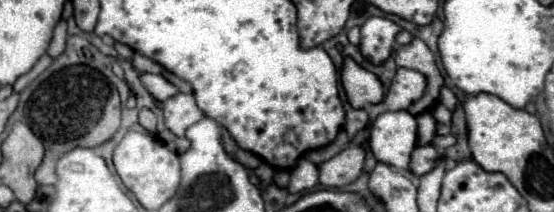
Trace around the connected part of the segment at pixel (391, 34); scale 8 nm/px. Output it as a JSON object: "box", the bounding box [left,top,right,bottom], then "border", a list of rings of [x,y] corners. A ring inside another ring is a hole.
{"box":[360,17,400,65],"border":[[[370,17],[362,25],[360,51],[364,59],[368,59],[374,65],[382,65],[392,55],[392,47],[398,33],[400,25],[396,25],[394,21],[384,17]]]}

